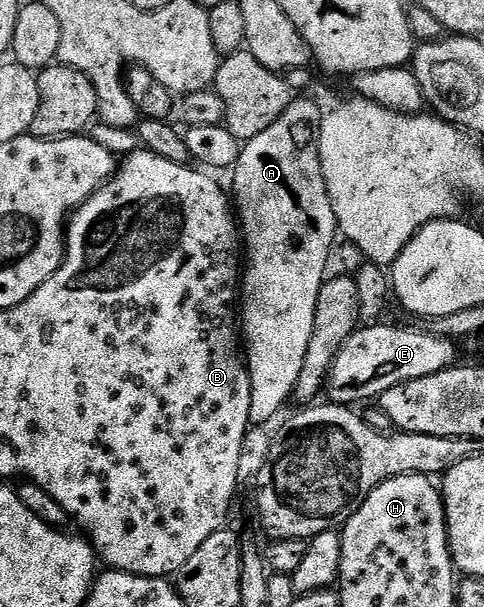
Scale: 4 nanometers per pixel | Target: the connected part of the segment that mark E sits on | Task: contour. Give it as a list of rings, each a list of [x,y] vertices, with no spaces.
[[[366,324],[355,330],[334,358],[326,394],[335,405],[352,406],[354,402],[366,402],[369,398],[381,399],[382,394],[388,392],[388,388],[396,388],[396,384],[420,380],[455,365],[458,350],[451,339],[439,338],[433,332],[425,334],[410,326],[382,325]]]

